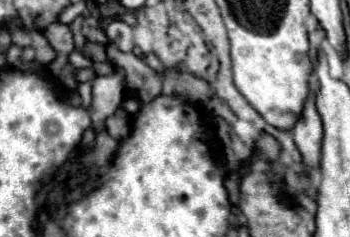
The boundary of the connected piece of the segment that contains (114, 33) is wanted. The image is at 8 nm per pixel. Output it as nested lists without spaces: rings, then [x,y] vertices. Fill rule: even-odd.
[[[113,20],[107,28],[105,34],[113,40],[113,44],[123,50],[123,52],[131,52],[131,48],[135,46],[135,36],[133,36],[133,28],[129,24],[125,24],[123,20]]]

